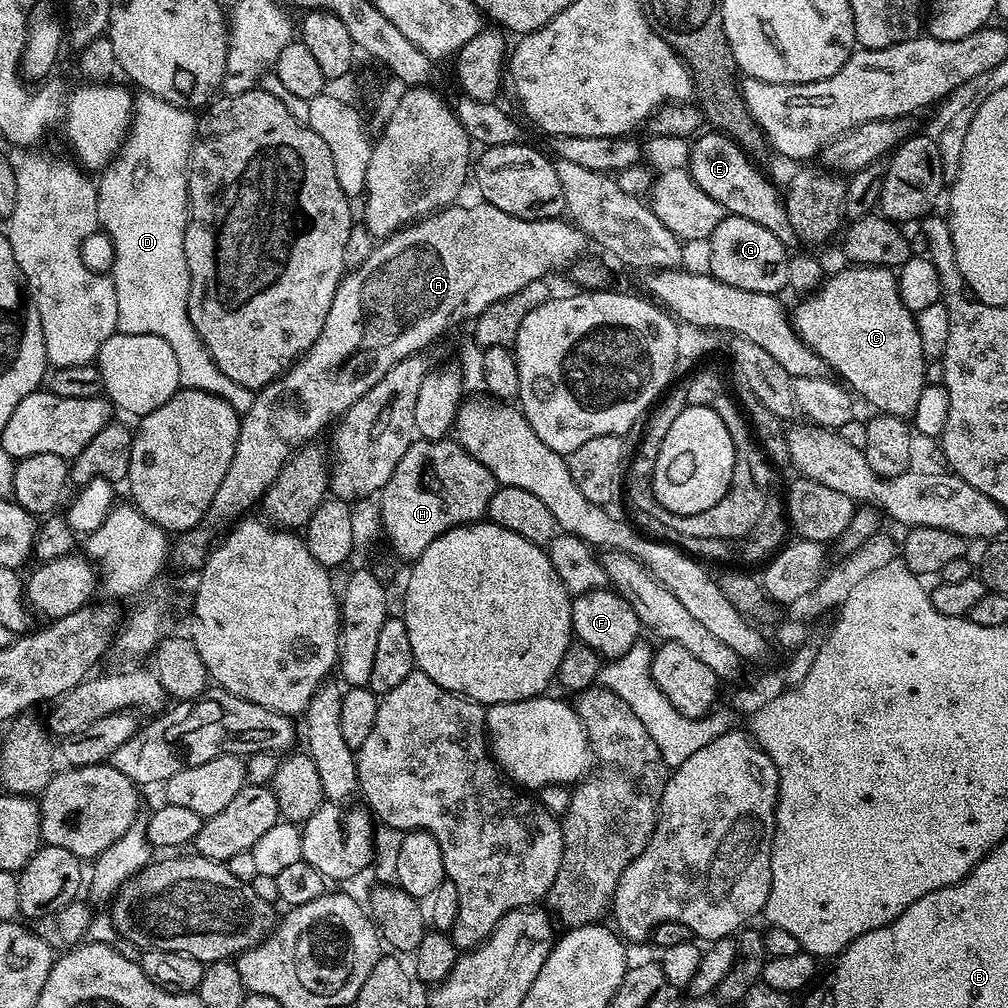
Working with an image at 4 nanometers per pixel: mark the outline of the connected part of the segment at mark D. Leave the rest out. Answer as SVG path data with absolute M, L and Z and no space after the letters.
M140 94L135 97L132 123L119 149L120 157L98 176L99 227L103 231L105 228L112 239L110 275L114 294L118 294L117 329L126 334L158 334L158 338L166 338L178 362L181 388L206 390L206 394L228 400L236 412L243 414L250 410L256 392L246 386L238 386L234 378L226 378L226 374L218 370L202 338L198 338L198 330L194 330L188 313L190 270L186 266L184 235L188 225L188 159L192 143L196 140L196 121L197 117L189 109L174 106L157 96Z

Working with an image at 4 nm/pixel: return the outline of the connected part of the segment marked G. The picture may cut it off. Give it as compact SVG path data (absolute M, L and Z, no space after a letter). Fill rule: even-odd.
M725 215L724 220L718 222L718 226L714 226L711 236L706 241L706 247L707 271L715 280L755 292L769 288L773 294L780 294L780 291L789 287L787 276L789 249L785 248L778 238L774 238L774 234L766 230L766 226L758 226L758 222L750 222L750 218Z

